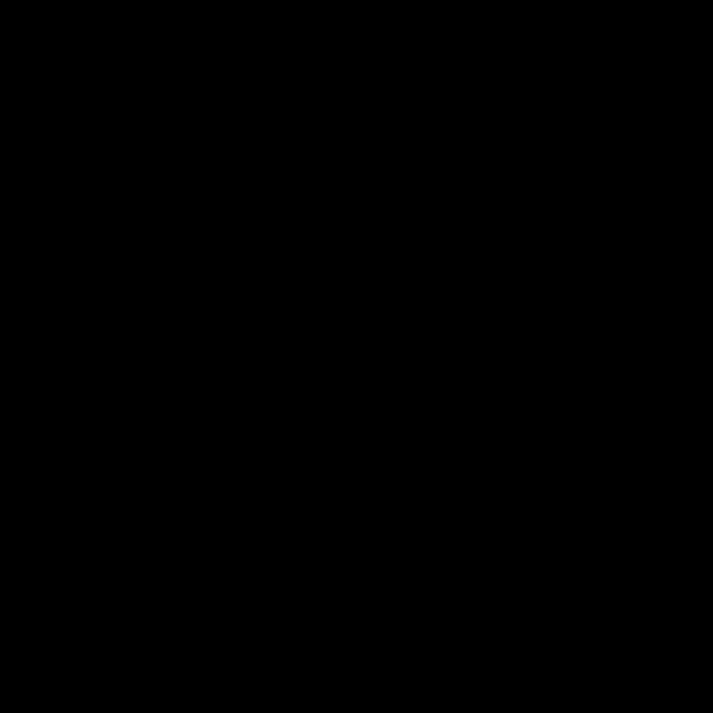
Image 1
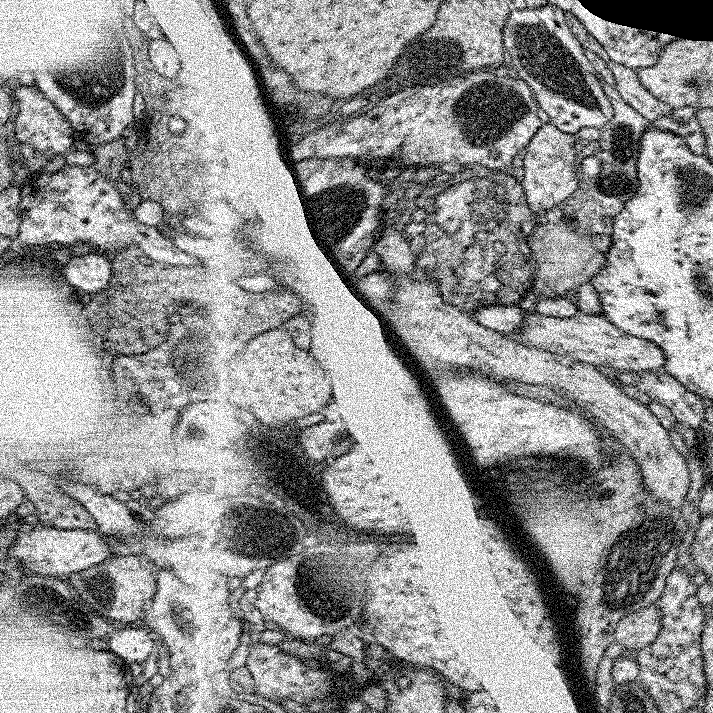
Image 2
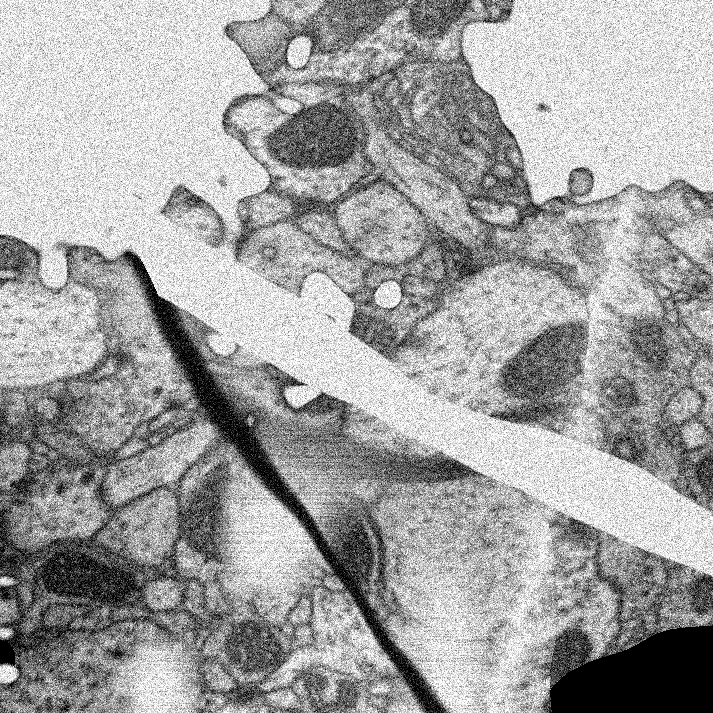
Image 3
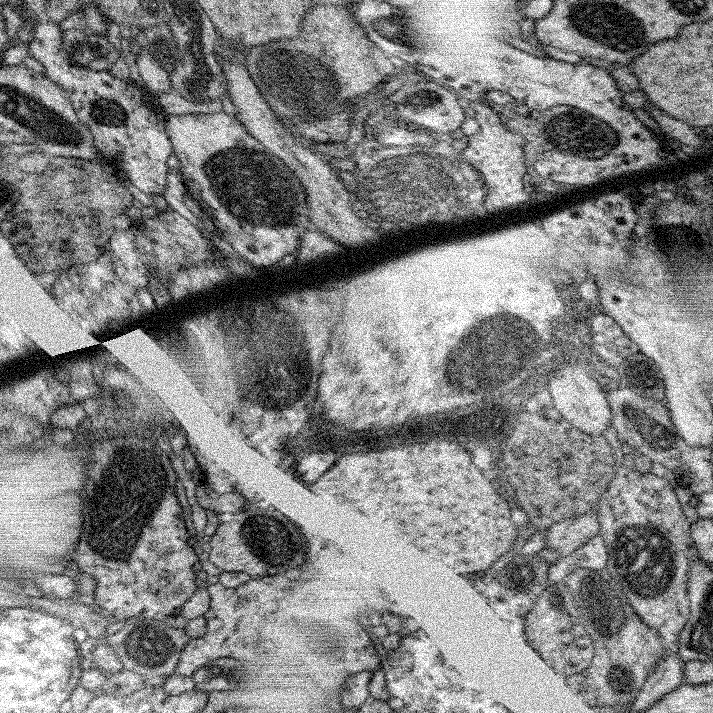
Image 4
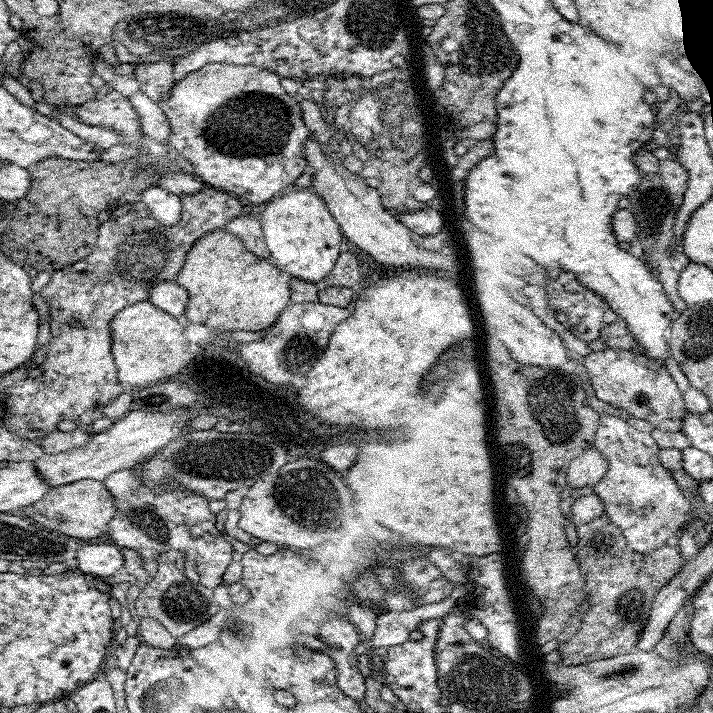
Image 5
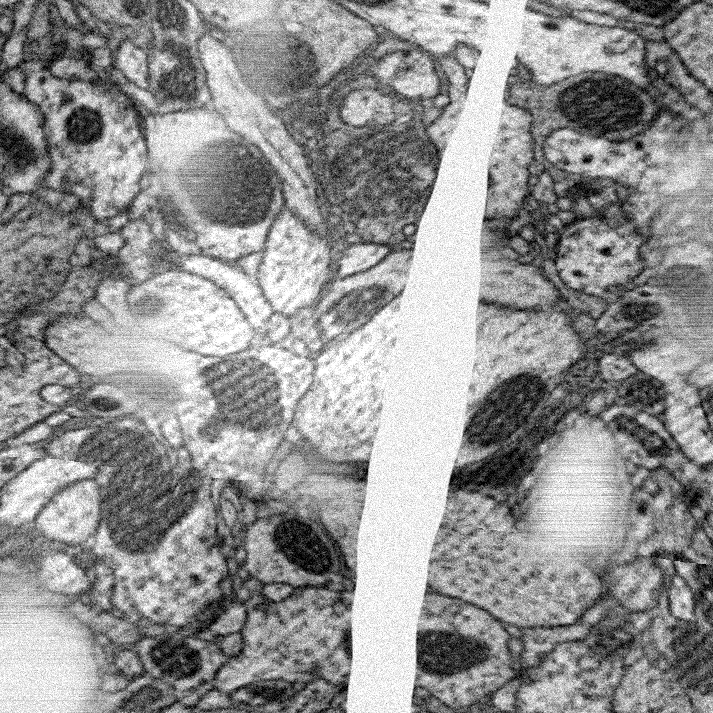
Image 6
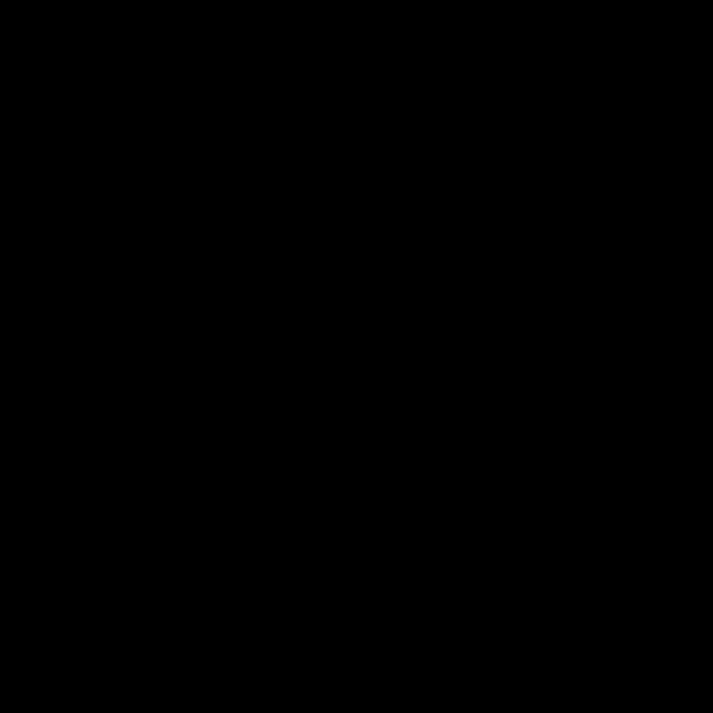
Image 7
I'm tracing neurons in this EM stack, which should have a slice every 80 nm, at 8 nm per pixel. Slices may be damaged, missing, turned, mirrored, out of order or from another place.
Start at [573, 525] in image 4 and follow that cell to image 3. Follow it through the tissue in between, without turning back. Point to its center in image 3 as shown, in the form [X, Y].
[685, 404]

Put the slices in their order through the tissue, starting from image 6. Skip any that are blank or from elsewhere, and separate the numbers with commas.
6, 4, 3, 5, 2

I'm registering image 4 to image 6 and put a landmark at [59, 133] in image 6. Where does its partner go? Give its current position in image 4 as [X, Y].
[84, 113]

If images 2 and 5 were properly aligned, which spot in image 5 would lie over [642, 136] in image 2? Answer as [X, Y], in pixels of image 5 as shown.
[500, 0]

